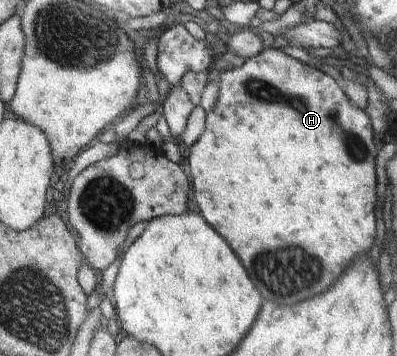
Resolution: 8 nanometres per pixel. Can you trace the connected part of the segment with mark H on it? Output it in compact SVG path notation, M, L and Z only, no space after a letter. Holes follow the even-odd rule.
M281 48L265 49L263 54L246 59L241 67L222 71L219 76L220 94L218 94L216 108L206 113L205 130L190 146L188 164L192 175L193 196L208 224L216 228L216 232L220 232L227 241L230 240L236 256L244 260L244 266L252 276L252 282L256 284L256 288L260 288L260 292L264 292L264 298L280 306L292 306L296 302L312 298L318 292L324 292L342 274L348 262L358 254L366 254L366 250L374 242L376 222L374 222L372 208L376 202L374 200L374 186L376 186L374 157L377 148L373 141L371 122L363 110L352 106L350 100L336 86L334 78L330 78L330 74L326 76L322 74L322 70L318 72L316 67L305 63L300 64L297 59L285 54ZM286 256L290 256L290 264L296 264L296 272L288 270Z

